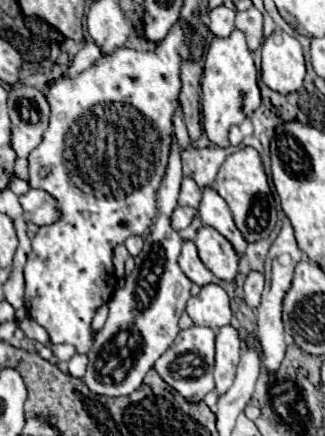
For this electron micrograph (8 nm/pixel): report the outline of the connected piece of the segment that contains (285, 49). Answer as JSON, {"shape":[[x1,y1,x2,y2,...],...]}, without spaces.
{"shape":[[275,30,263,42,261,80,279,94,291,94,303,86,303,78,305,58,301,44,283,30]]}

